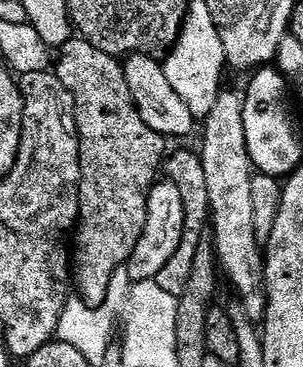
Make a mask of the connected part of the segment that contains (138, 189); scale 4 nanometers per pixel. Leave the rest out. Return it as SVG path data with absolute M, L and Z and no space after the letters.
M80 35L70 37L68 43L60 46L58 53L61 54L58 57L56 54L55 72L58 79L63 83L63 87L67 87L67 91L75 103L77 138L79 139L79 151L81 152L81 182L79 183L79 195L77 196L81 210L77 213L75 236L71 241L71 285L76 296L80 297L87 307L97 309L103 307L110 293L113 292L114 284L118 280L117 272L120 269L122 272L128 266L131 251L135 251L135 243L139 243L139 235L143 235L143 227L147 223L147 199L149 198L149 192L152 191L159 174L162 172L163 162L167 156L167 148L165 149L167 141L160 133L151 131L151 127L147 127L147 123L143 123L143 115L139 115L139 107L135 103L135 99L131 99L131 87L127 87L124 64L118 58L99 51L99 47L91 47L91 43L87 43L85 38Z

